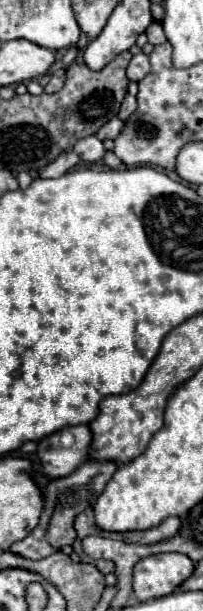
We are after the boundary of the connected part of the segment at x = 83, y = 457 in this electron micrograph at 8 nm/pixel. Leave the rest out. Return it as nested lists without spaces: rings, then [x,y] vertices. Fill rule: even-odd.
[[[87,425],[65,427],[43,437],[37,445],[37,457],[41,461],[43,475],[49,479],[67,477],[83,461],[87,461],[89,445],[91,431]]]

